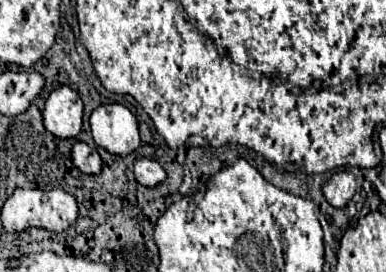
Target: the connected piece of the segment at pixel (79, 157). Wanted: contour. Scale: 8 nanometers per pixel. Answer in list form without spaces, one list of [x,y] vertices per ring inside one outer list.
[[[75,141],[73,149],[71,149],[71,161],[81,173],[89,173],[89,175],[97,175],[103,167],[103,161],[101,161],[97,149],[89,147],[83,141]]]

